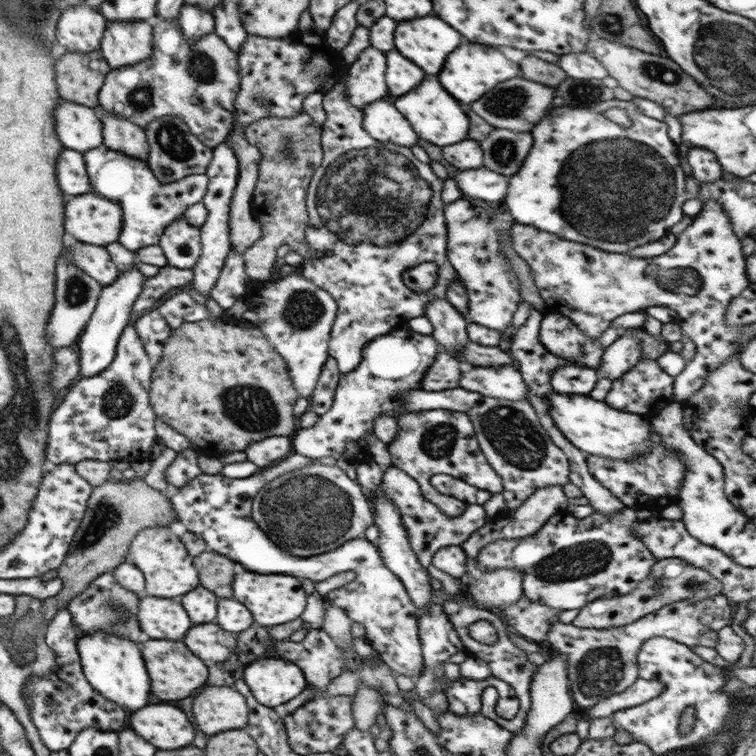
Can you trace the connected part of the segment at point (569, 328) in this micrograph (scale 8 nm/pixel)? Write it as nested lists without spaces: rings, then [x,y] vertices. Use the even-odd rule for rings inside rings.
[[[545,312],[542,318],[539,339],[550,352],[595,371],[602,366],[604,348],[597,338],[590,338],[562,315]]]

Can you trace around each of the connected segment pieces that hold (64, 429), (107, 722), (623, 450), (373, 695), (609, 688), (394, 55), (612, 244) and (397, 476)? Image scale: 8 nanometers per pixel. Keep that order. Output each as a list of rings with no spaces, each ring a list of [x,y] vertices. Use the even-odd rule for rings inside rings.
[[[126,326],[119,336],[110,366],[97,376],[78,380],[52,415],[47,451],[50,464],[76,465],[83,458],[106,462],[122,461],[122,458],[153,458],[151,450],[157,438],[155,421],[158,420],[149,397],[153,368],[154,363],[135,326]]]
[[[62,607],[59,611],[56,611],[54,618],[49,620],[46,627],[46,634],[44,636],[46,644],[52,649],[56,655],[56,665],[52,668],[48,677],[34,677],[28,685],[28,689],[23,685],[23,698],[24,694],[28,692],[30,698],[27,699],[30,702],[30,714],[32,715],[32,722],[38,729],[38,734],[42,739],[42,744],[51,752],[57,752],[67,750],[82,730],[88,728],[96,728],[100,731],[120,731],[126,728],[126,712],[124,712],[123,706],[116,704],[107,698],[104,698],[92,685],[86,680],[81,665],[78,650],[78,640],[80,632],[78,626],[73,620],[70,610],[66,607]]]
[[[556,391],[547,396],[550,403],[549,413],[555,420],[560,432],[578,449],[587,454],[609,458],[610,460],[631,460],[651,449],[651,423],[647,417],[630,412],[622,412],[608,406],[604,401],[596,401],[590,396],[558,394]]]
[[[360,685],[354,694],[351,706],[352,715],[356,721],[355,728],[362,732],[370,732],[370,728],[376,724],[381,703],[382,698],[378,690],[370,685]]]
[[[720,593],[712,598],[701,601],[684,599],[664,605],[662,608],[639,618],[636,622],[620,627],[608,627],[604,629],[580,628],[574,626],[572,623],[564,624],[558,621],[552,624],[545,640],[546,642],[550,642],[556,650],[567,656],[567,669],[572,698],[578,706],[589,709],[593,704],[600,702],[612,693],[620,694],[624,692],[624,689],[628,688],[639,677],[637,654],[649,638],[663,636],[664,638],[670,638],[676,642],[685,644],[690,648],[700,645],[715,648],[717,632],[721,628],[730,625],[731,620],[733,618],[730,601],[727,599],[727,596]]]
[[[388,52],[385,83],[392,97],[402,96],[409,90],[414,90],[424,80],[424,72],[408,62],[408,58],[402,58],[398,52]]]
[[[614,98],[593,107],[552,107],[529,132],[533,136],[530,156],[524,160],[520,172],[510,178],[502,208],[516,223],[539,228],[552,237],[592,244],[593,248],[608,253],[625,254],[638,246],[656,242],[670,235],[670,228],[684,218],[682,204],[687,200],[685,184],[689,170],[683,167],[682,148],[669,137],[668,127],[665,121],[640,112],[632,100]],[[608,108],[625,110],[632,124],[623,128],[608,119],[604,115]]]
[[[386,468],[381,482],[381,490],[400,511],[410,548],[416,553],[422,568],[427,569],[431,565],[434,553],[439,548],[452,544],[461,545],[475,530],[489,522],[484,507],[480,505],[466,504],[460,518],[448,518],[444,512],[438,510],[439,508],[435,504],[422,496],[419,484],[400,469]]]

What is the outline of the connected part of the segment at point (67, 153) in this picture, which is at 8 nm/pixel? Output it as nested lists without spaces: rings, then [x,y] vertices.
[[[63,147],[57,159],[57,176],[63,191],[69,196],[91,192],[83,153]]]

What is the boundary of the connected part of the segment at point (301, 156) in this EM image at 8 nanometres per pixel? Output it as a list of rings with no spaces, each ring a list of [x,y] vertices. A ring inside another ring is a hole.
[[[305,111],[298,115],[287,116],[278,119],[277,116],[265,116],[263,119],[252,121],[245,129],[245,137],[248,143],[258,148],[261,154],[259,160],[259,177],[256,188],[253,190],[252,212],[253,216],[260,223],[262,237],[253,246],[250,246],[243,253],[244,270],[249,276],[251,284],[258,284],[269,280],[274,267],[279,263],[277,261],[277,251],[280,246],[286,244],[291,250],[302,255],[303,260],[312,258],[322,258],[324,253],[312,251],[306,243],[306,227],[309,222],[306,197],[310,186],[311,178],[315,170],[321,165],[323,159],[323,150],[321,147],[322,136],[321,124],[318,124]]]

